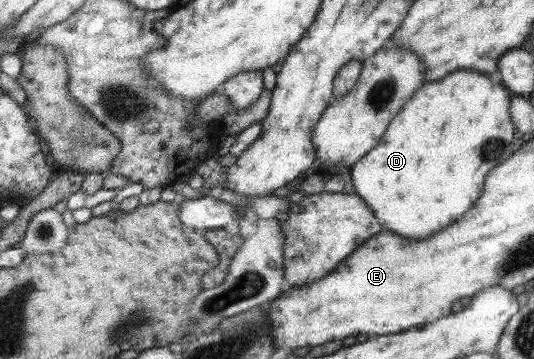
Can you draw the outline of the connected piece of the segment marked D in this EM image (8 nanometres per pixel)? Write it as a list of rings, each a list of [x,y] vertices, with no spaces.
[[[456,70],[440,81],[424,83],[415,92],[412,99],[404,104],[403,111],[398,112],[394,119],[391,120],[391,123],[387,125],[386,131],[380,137],[379,144],[350,167],[351,184],[354,186],[355,193],[359,194],[367,202],[372,213],[379,218],[382,229],[390,230],[398,236],[407,237],[407,239],[425,240],[438,234],[440,230],[444,230],[446,225],[454,223],[454,221],[460,219],[463,213],[470,211],[474,207],[475,201],[483,193],[483,185],[487,173],[512,155],[510,143],[514,141],[514,129],[512,129],[513,123],[510,123],[511,117],[508,117],[508,101],[511,101],[511,99],[501,83],[494,83],[488,78],[488,75],[474,70]]]

